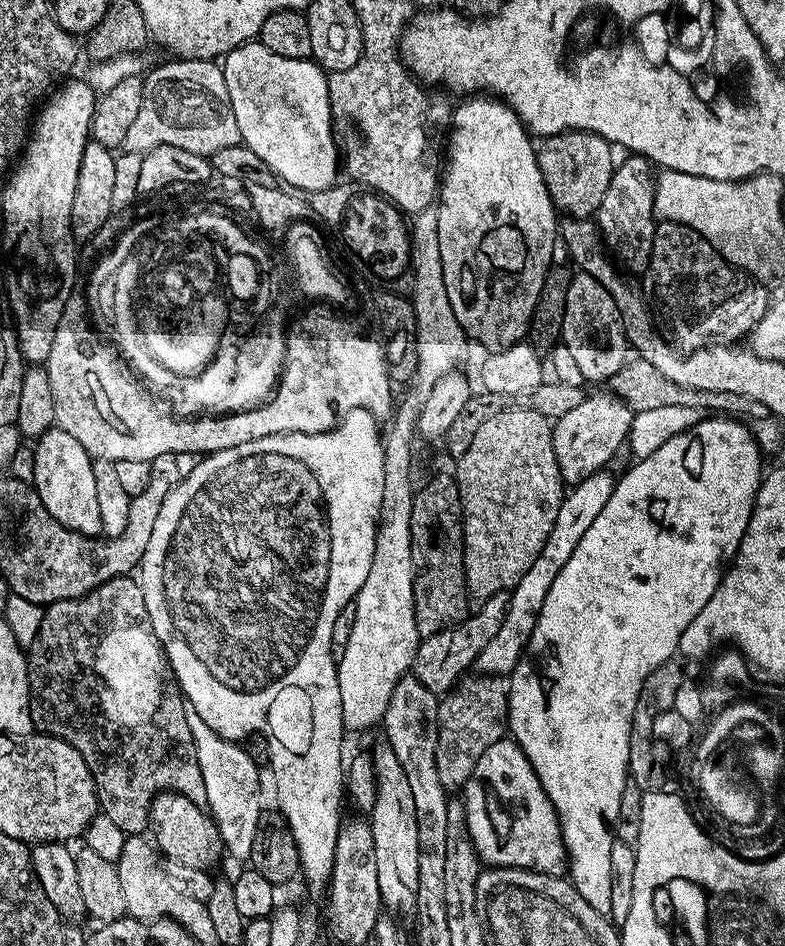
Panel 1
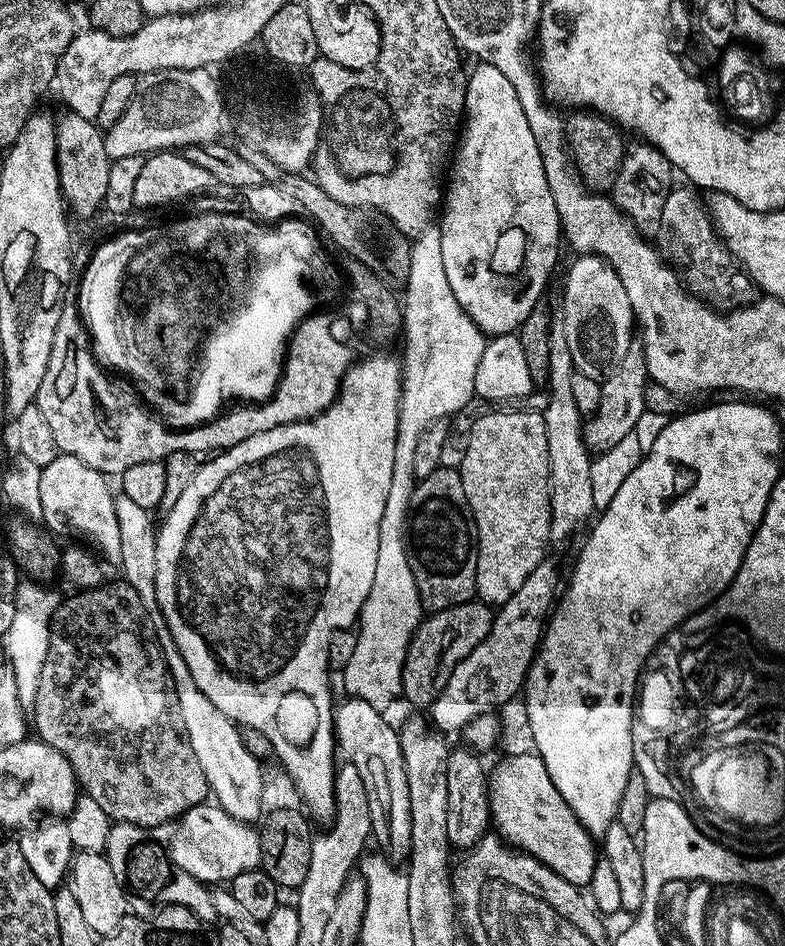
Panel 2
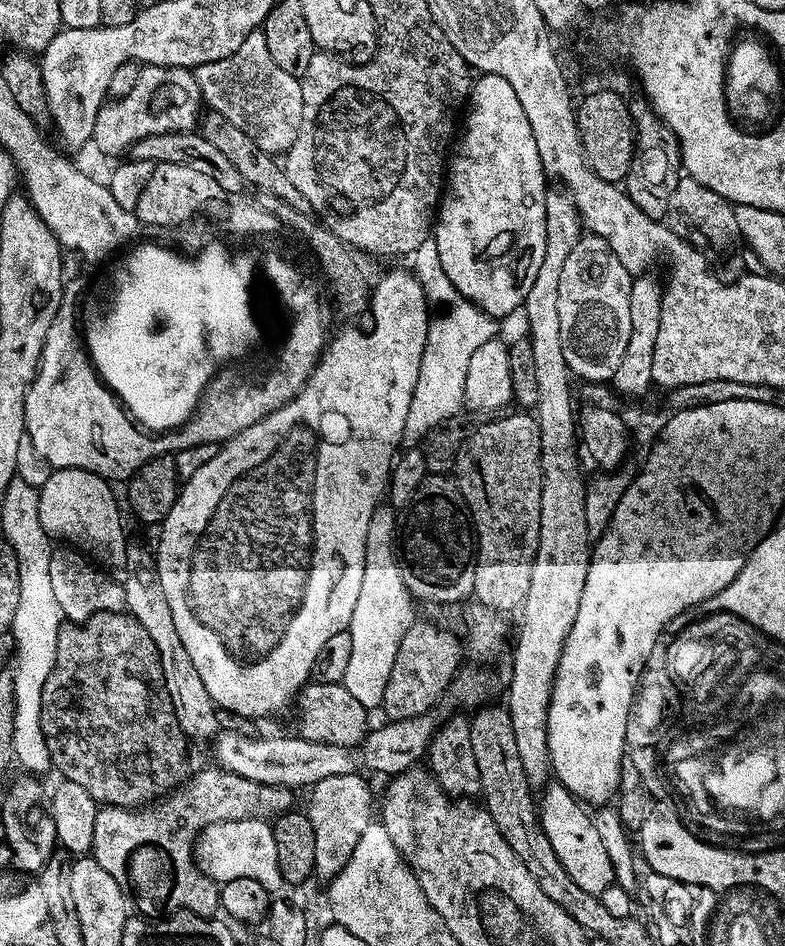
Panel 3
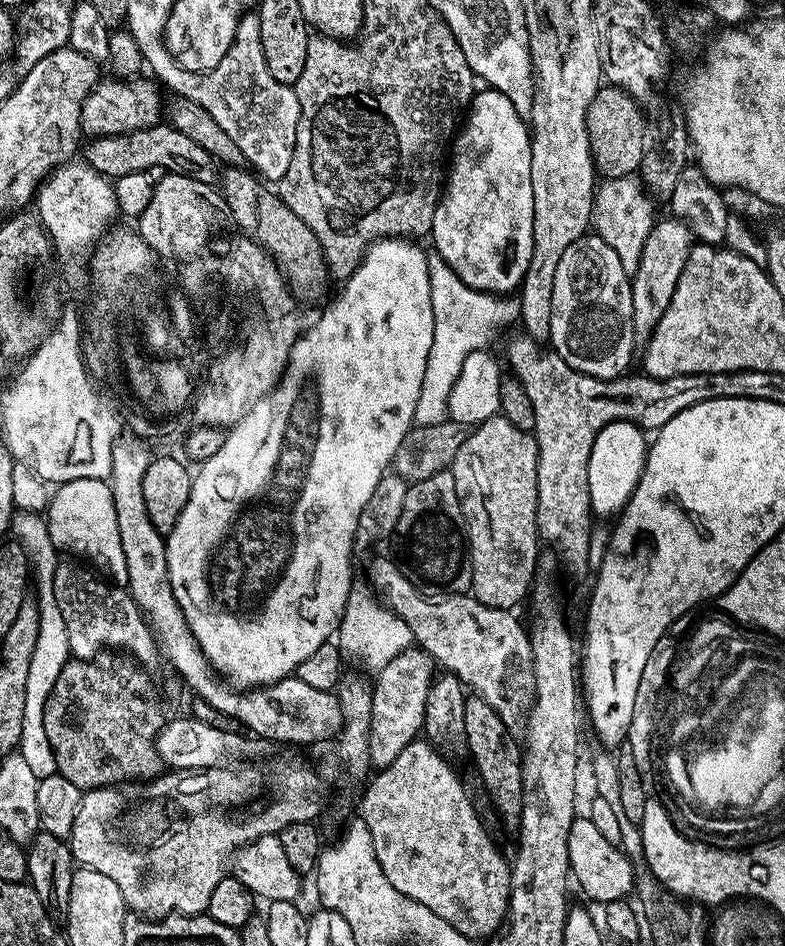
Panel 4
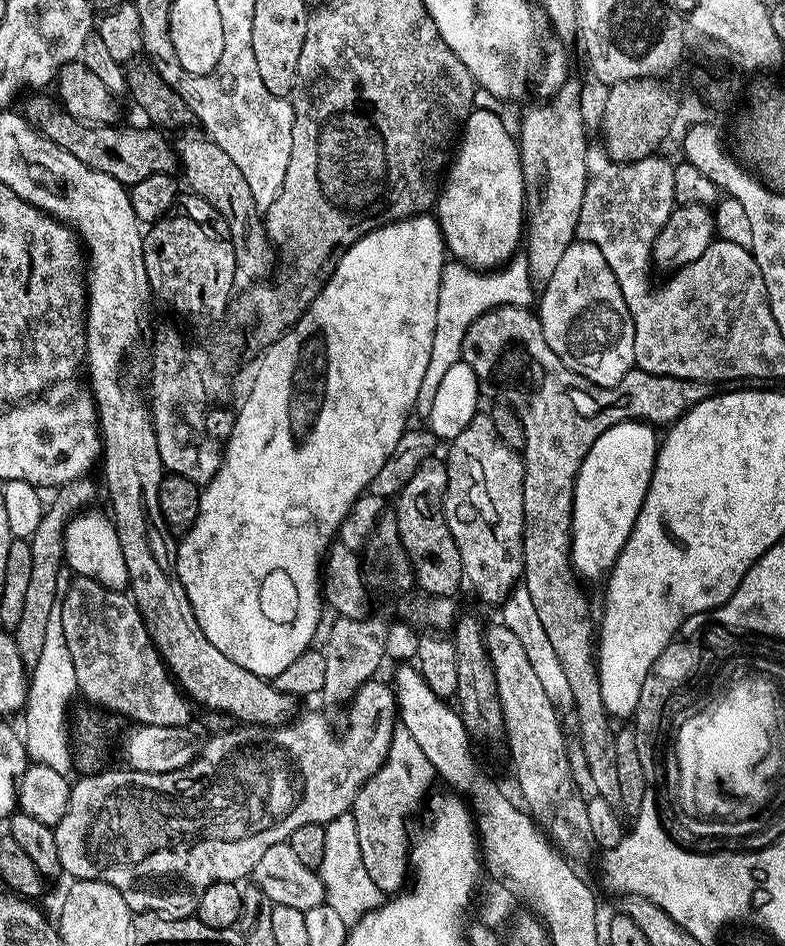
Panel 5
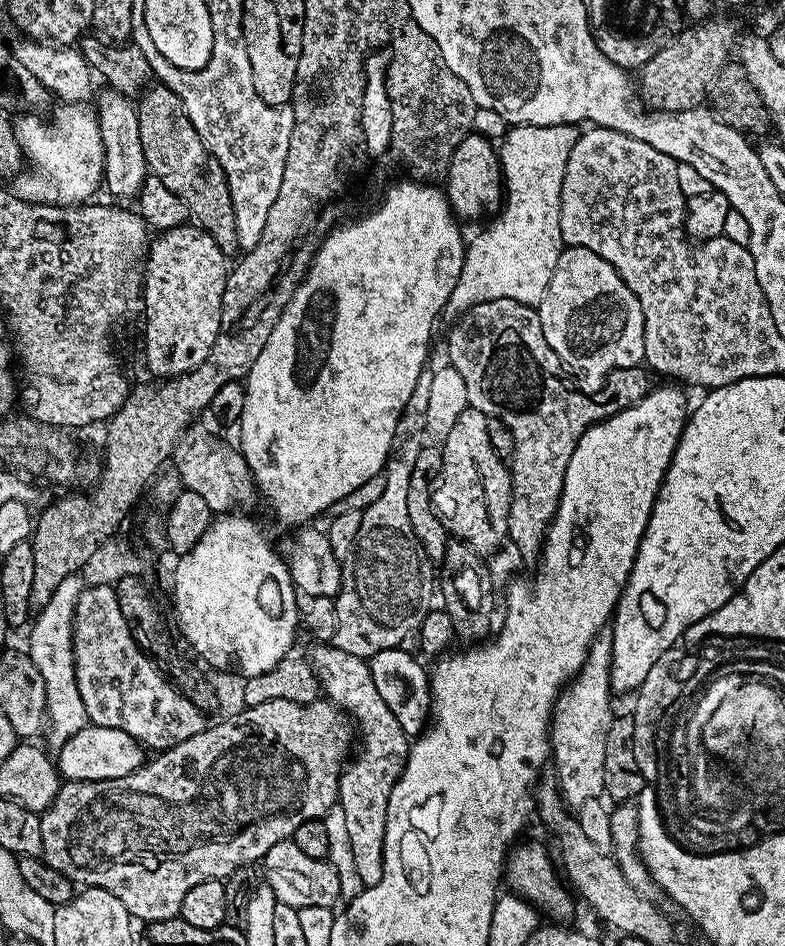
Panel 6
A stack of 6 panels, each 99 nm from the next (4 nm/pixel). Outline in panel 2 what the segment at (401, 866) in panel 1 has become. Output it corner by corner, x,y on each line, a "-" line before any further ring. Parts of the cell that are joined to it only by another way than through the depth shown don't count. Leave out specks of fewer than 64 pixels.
355,698
333,707
333,734
335,747
343,759
352,764
369,798
371,835
380,843
379,851
393,862
400,862
410,850
410,786
406,786
404,755
400,745
400,733
388,725
385,713
381,709

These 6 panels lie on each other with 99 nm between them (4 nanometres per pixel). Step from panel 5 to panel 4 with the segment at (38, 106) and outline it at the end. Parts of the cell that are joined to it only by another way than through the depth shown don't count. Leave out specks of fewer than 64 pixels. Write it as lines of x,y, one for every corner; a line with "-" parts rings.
161,122
142,130
124,132
121,136
98,136
89,139
82,156
85,156
83,159
87,167
109,178
149,171
151,167
162,167
165,173
182,173
204,184
212,184
216,178
215,159
202,146
173,128
168,122

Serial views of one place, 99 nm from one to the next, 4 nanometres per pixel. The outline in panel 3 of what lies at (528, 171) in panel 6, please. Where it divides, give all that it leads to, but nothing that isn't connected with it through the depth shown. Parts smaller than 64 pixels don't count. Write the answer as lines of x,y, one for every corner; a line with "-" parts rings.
435,239
422,242
422,246
418,246
414,253
414,260
414,275
429,302
430,319
426,346
418,370
418,382
410,398
410,411
406,414
403,443
408,446
419,445
429,432
435,432
440,425
457,419
456,415
465,407
466,372
470,358
478,346
483,346
498,336
497,321
487,316
477,304
469,302
456,289
454,282
446,278
446,270
442,270
442,258
438,258

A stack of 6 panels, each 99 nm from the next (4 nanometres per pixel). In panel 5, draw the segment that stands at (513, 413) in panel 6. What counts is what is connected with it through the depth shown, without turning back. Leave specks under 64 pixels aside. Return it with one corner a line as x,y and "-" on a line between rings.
504,304
501,308
492,308
486,314
482,314
480,317
474,321
471,326
466,330
466,334
464,335
464,341
462,342
462,346
460,347
460,354
462,360
469,364
470,368
474,370
477,375
478,380
480,381
481,389
486,390
487,395
488,392
493,397
491,398
493,401
500,402
510,405
516,413
518,414
518,418
522,422
522,426
526,430
526,442
524,443
522,449
522,455
524,458
524,493
522,494
523,506
524,506
524,575
522,577
522,587
526,590
530,590
530,598
534,601
534,606
538,610
538,620
542,622
542,628
546,630
546,638
550,638
550,646
554,646
554,654
558,654
558,662
562,662
562,670
566,670
566,679
570,681
570,690
572,691
572,698
574,701
574,713
576,712
576,724
580,727
580,752
584,755
584,764
588,767
588,776
592,779
592,784
596,789
594,789
595,795
597,796
605,796
610,803
619,805
620,795
622,794
622,786
618,783
618,750
616,749
616,732
614,731
614,727
612,728
613,721
610,719
608,711
606,710
606,706
602,702
602,694
600,693
600,674
598,671
598,640
594,635
594,628
592,632
592,608
588,605
588,596
586,593
580,589
581,581
578,579
578,573
575,568
572,567
572,507
574,506
574,486
576,485
576,475
578,474
578,470
582,466
582,462
586,458
586,454
590,450
590,446
594,446
594,442
598,442
598,438
604,433
606,430
610,430
610,426
614,426
615,424
621,424
622,422
626,422
627,420
643,420
645,422
649,422
654,426
661,426
660,424
664,424
663,426
671,426
676,423
680,417
686,415
690,409
694,406
698,406
698,402
702,402
707,398
707,396
713,395
714,388
709,381
706,380
687,380
686,378
674,378
673,376
663,376
662,374
650,374
649,372
643,372
641,368
633,368
631,372
626,374
626,378
622,378
622,382
618,382
618,386
598,386
594,382
590,382
586,378
582,378
579,376
574,370
570,370
565,364
562,362
562,358
558,358
558,354
554,354
554,350
550,350
550,342
546,342
546,338
542,334
542,322
540,321
539,315
531,307
527,308
519,308
518,306
514,306
513,304

